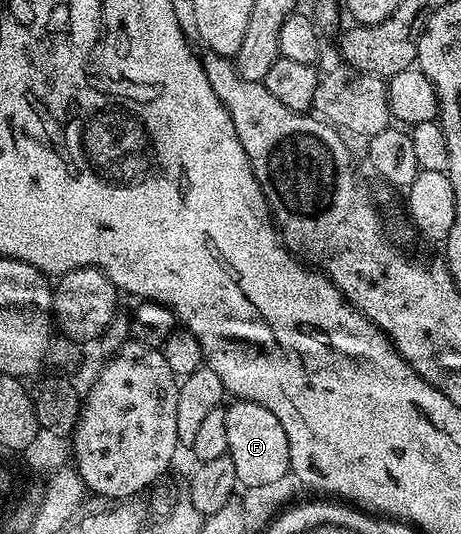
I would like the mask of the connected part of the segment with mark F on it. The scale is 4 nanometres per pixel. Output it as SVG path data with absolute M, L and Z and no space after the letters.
M231 400L225 406L228 423L228 455L236 466L236 479L239 486L250 491L264 490L266 483L275 483L285 473L290 473L290 444L288 435L284 435L284 427L280 427L280 419L268 411L268 407L260 407L260 403Z

